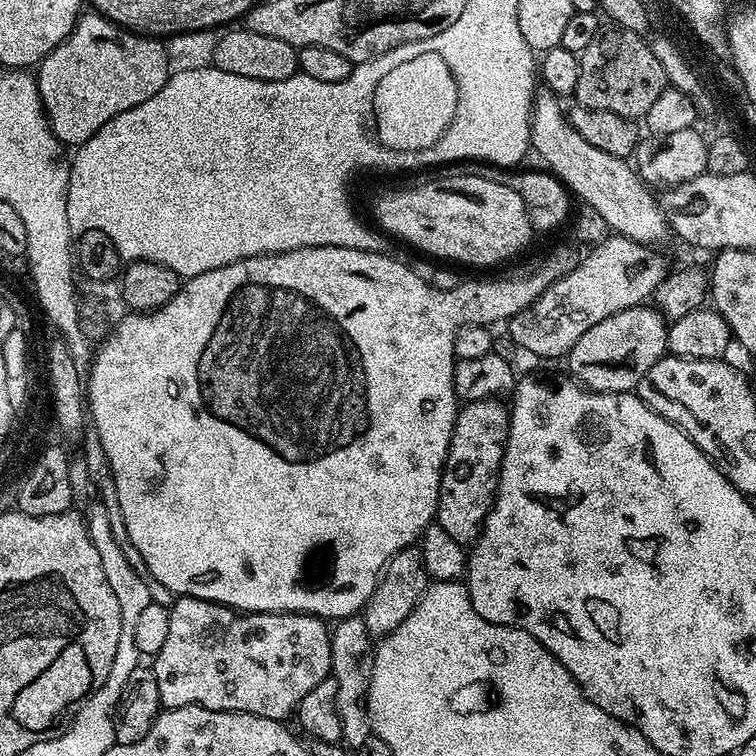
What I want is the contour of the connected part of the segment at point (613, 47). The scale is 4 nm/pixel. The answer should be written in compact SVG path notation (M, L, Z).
M615 26L600 31L598 38L594 38L594 42L579 53L575 103L590 110L606 110L633 122L643 118L651 104L658 99L658 94L669 87L666 72L654 56L651 43L644 39L641 33Z

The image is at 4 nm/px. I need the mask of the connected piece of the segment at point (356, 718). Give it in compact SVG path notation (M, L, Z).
M363 615L347 616L331 625L330 650L332 651L332 677L338 682L338 718L342 722L342 740L349 749L355 750L372 735L368 725L368 691L370 674L374 670L374 637L366 630Z

